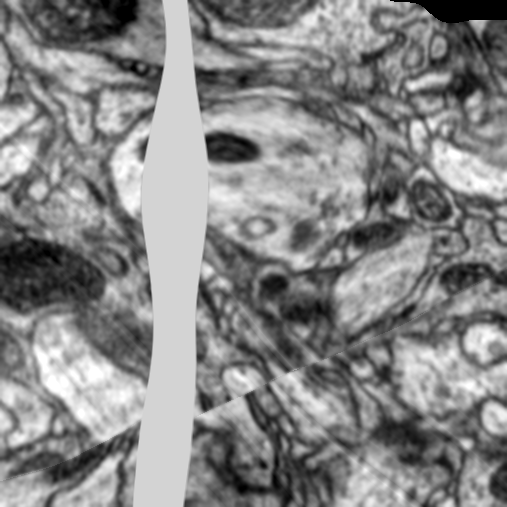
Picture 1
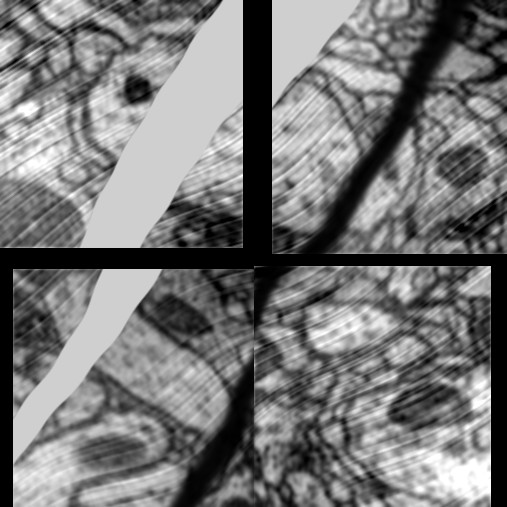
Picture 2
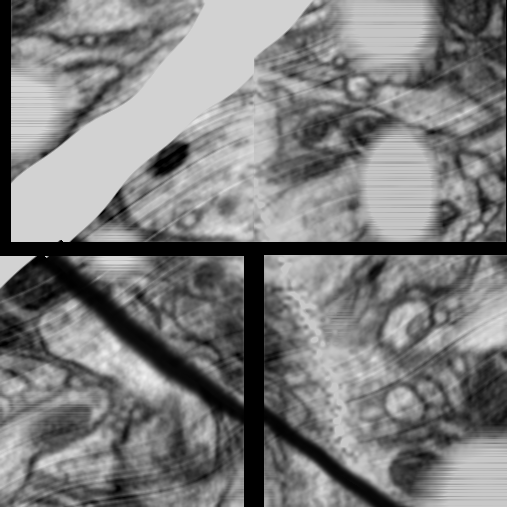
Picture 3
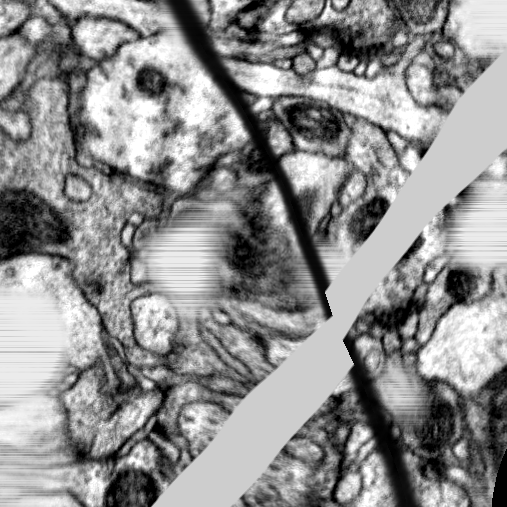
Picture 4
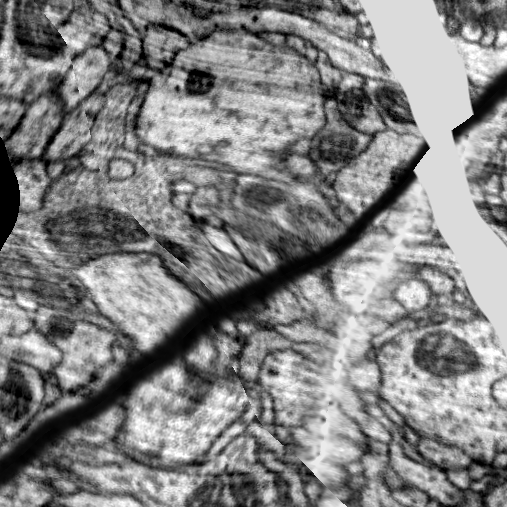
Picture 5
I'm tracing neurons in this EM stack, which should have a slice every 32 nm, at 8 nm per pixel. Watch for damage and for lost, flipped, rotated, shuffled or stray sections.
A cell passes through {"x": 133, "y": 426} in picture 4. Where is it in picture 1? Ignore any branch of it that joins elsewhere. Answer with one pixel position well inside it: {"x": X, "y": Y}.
{"x": 203, "y": 486}

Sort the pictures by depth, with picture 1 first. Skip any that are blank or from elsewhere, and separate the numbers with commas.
1, 3, 2, 5, 4

